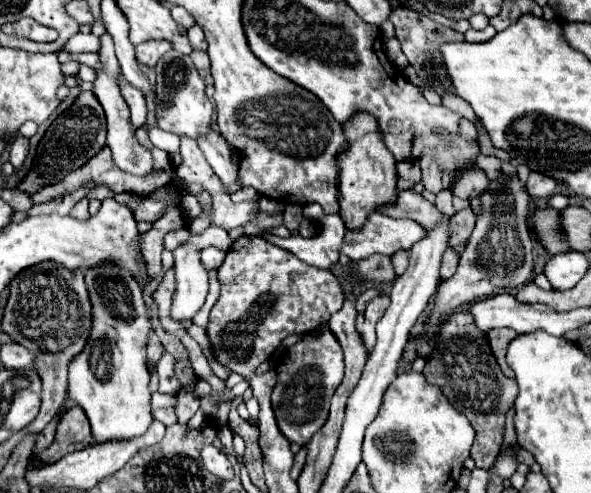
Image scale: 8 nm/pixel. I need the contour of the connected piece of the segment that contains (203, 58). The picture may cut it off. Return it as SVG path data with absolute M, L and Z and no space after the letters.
M191 52L189 58L193 60L193 64L195 64L195 68L199 70L201 78L205 80L205 84L213 84L211 70L209 70L209 56L207 56L207 52Z

